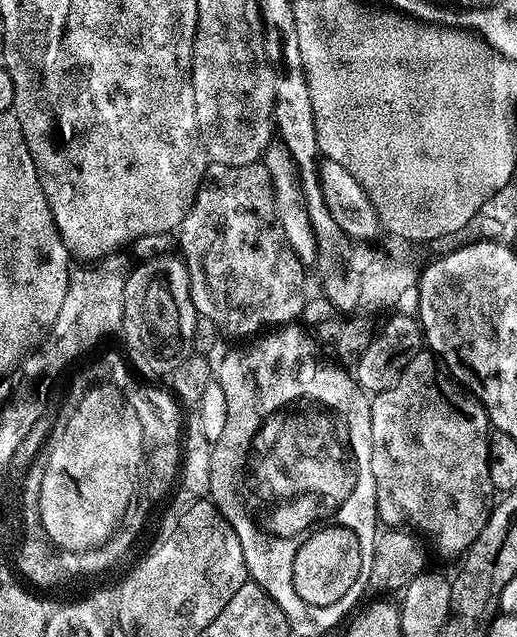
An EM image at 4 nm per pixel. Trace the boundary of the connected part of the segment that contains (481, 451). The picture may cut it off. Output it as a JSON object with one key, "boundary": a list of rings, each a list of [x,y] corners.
{"boundary":[[[423,348],[413,357],[411,364],[407,364],[395,385],[382,394],[372,395],[369,404],[371,476],[375,476],[377,516],[382,523],[408,524],[422,535],[430,534],[443,553],[460,555],[468,551],[469,545],[479,536],[487,521],[485,497],[491,494],[488,463],[491,427],[481,403],[464,393],[452,398],[441,387],[437,370],[439,363],[436,357]]]}

